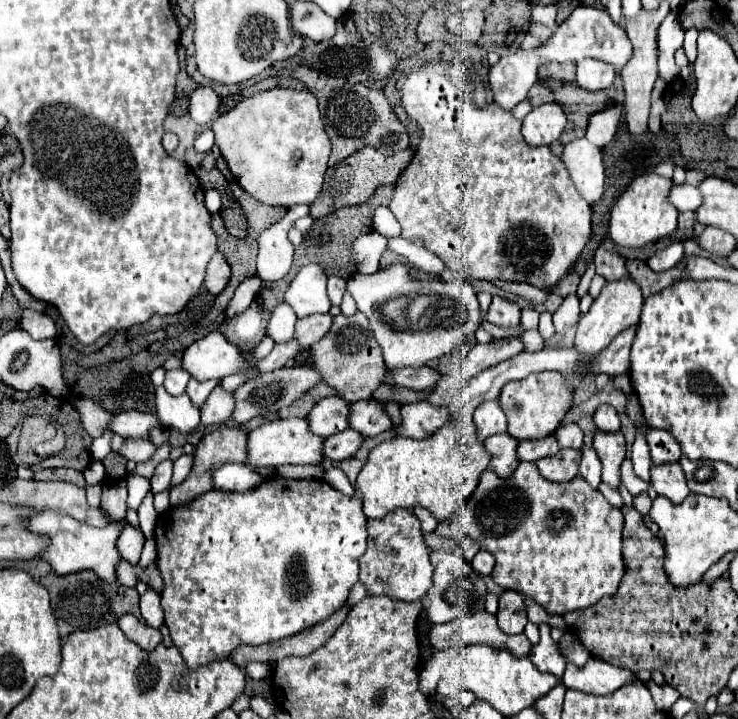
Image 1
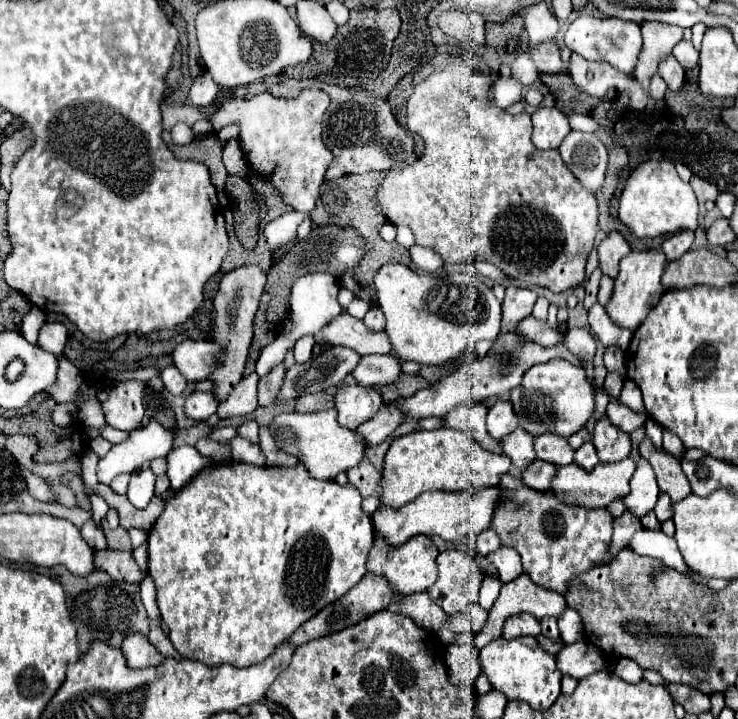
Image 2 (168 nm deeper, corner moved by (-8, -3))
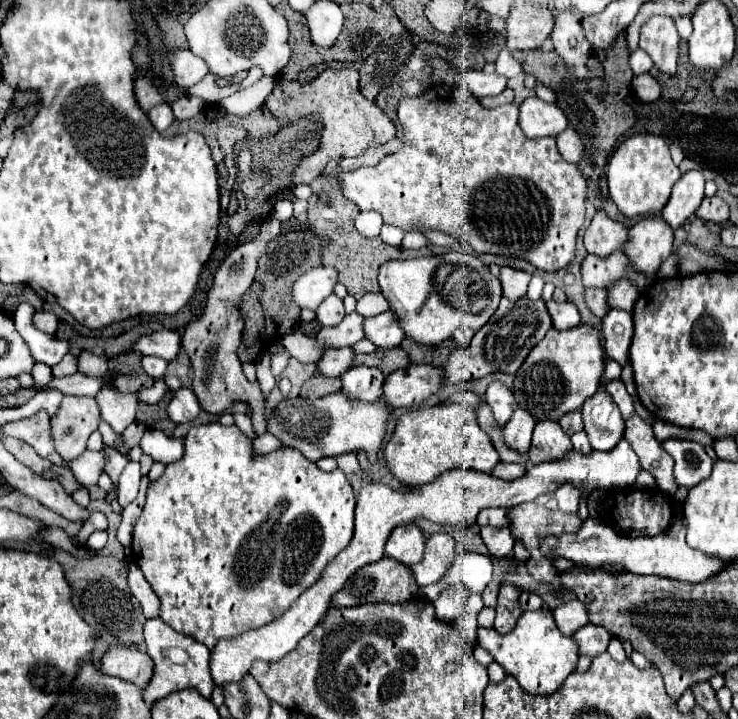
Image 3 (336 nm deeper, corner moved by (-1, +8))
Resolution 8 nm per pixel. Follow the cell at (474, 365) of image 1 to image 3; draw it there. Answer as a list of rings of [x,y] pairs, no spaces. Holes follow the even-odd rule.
[[[546,301],[546,307],[548,307],[548,313],[552,317],[552,325],[558,329],[558,331],[564,331],[564,329],[572,329],[576,325],[580,325],[580,315],[578,315],[578,309],[572,305],[572,303],[554,303],[554,301]]]

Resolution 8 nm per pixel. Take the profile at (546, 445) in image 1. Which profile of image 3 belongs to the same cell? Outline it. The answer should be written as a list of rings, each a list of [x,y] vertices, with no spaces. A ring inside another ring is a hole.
[[[540,421],[534,429],[534,439],[530,447],[530,461],[542,463],[542,461],[554,461],[560,459],[564,453],[572,449],[570,437],[562,431],[562,427],[556,421]]]

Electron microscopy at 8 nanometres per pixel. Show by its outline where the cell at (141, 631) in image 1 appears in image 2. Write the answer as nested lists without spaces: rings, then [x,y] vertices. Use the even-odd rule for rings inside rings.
[[[131,634],[123,640],[121,652],[127,660],[129,668],[147,668],[147,666],[159,666],[163,662],[163,656],[153,648],[153,644],[147,642],[141,634]]]

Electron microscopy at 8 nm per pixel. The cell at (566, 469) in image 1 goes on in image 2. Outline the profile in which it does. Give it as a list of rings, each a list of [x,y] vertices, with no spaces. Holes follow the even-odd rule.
[[[535,460],[529,468],[525,468],[521,472],[521,480],[525,486],[529,486],[533,490],[545,490],[545,488],[549,488],[549,480],[553,478],[553,472],[557,472],[557,468],[553,468],[553,464]]]

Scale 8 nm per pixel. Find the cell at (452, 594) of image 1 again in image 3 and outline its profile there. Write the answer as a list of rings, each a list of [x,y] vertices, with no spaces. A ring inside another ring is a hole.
[[[436,533],[436,535],[430,535],[426,541],[424,559],[410,569],[416,577],[416,583],[420,587],[426,587],[430,583],[440,581],[444,577],[444,573],[452,567],[454,559],[456,559],[454,537],[446,535],[446,533]]]

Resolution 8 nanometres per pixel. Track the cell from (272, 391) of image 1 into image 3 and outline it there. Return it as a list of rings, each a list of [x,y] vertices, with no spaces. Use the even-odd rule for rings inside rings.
[[[354,311],[354,313],[346,315],[340,325],[322,327],[320,333],[316,335],[316,341],[324,347],[324,351],[350,347],[350,345],[358,343],[358,341],[364,337],[362,319],[364,319],[364,317],[360,317],[360,315]]]

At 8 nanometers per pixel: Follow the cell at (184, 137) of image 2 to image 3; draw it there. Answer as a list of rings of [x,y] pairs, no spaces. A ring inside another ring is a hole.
[[[168,103],[156,105],[156,107],[148,113],[148,117],[150,117],[152,125],[154,125],[160,133],[166,131],[166,129],[176,121],[176,117],[174,117],[174,113],[172,113],[172,107],[170,107]]]

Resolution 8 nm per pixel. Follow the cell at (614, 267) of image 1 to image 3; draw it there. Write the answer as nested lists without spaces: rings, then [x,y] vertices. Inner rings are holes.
[[[598,211],[586,229],[584,235],[584,247],[588,253],[594,253],[598,257],[608,257],[612,251],[620,249],[620,245],[626,241],[626,227],[612,221],[604,211]]]

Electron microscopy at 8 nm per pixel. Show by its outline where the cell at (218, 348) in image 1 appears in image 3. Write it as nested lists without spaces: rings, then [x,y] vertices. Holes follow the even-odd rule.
[[[156,331],[152,335],[142,337],[134,347],[134,351],[140,351],[142,355],[158,355],[162,359],[176,361],[178,353],[180,353],[180,333],[178,331]]]

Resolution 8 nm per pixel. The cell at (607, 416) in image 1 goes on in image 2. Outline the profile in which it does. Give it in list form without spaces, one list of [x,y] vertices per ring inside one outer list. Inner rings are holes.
[[[611,400],[609,406],[607,406],[607,416],[609,420],[613,420],[613,424],[625,432],[633,432],[637,428],[641,428],[647,420],[647,414],[645,412],[637,412],[637,410],[631,410],[629,406],[621,404],[619,400]]]

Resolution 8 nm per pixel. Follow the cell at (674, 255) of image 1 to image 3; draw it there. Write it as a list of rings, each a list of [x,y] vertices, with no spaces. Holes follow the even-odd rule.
[[[688,171],[686,175],[682,175],[682,181],[674,185],[670,201],[660,213],[672,229],[682,227],[684,221],[696,213],[704,199],[704,181],[706,179],[700,171]]]

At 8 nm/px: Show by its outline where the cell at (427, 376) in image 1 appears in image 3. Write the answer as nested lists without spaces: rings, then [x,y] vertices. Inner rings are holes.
[[[350,347],[326,351],[326,355],[320,359],[320,373],[326,377],[340,377],[342,373],[346,373],[356,365],[354,359],[356,359],[356,351]]]

